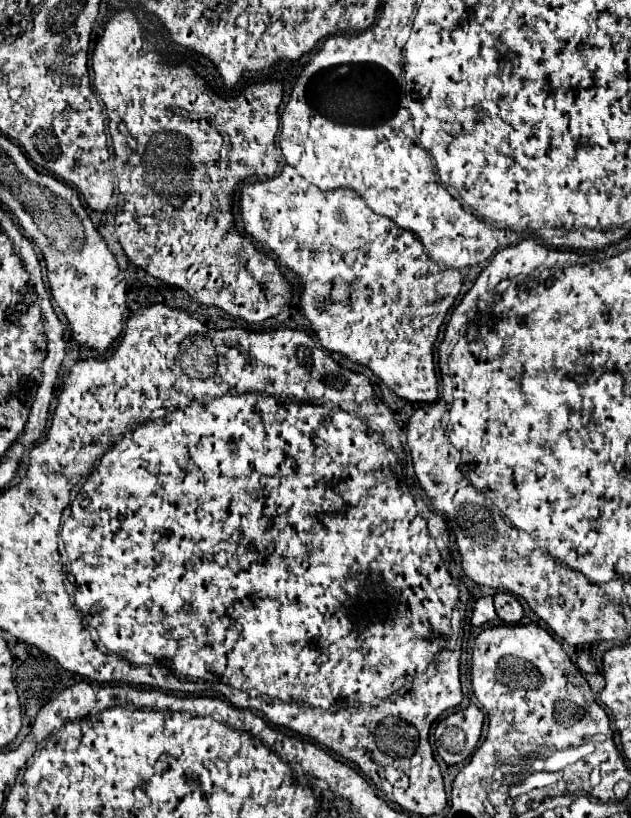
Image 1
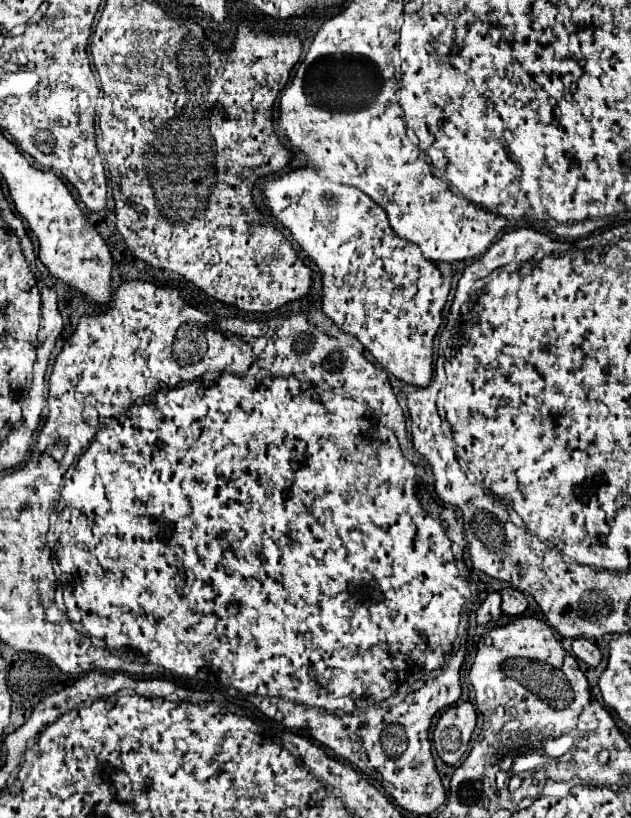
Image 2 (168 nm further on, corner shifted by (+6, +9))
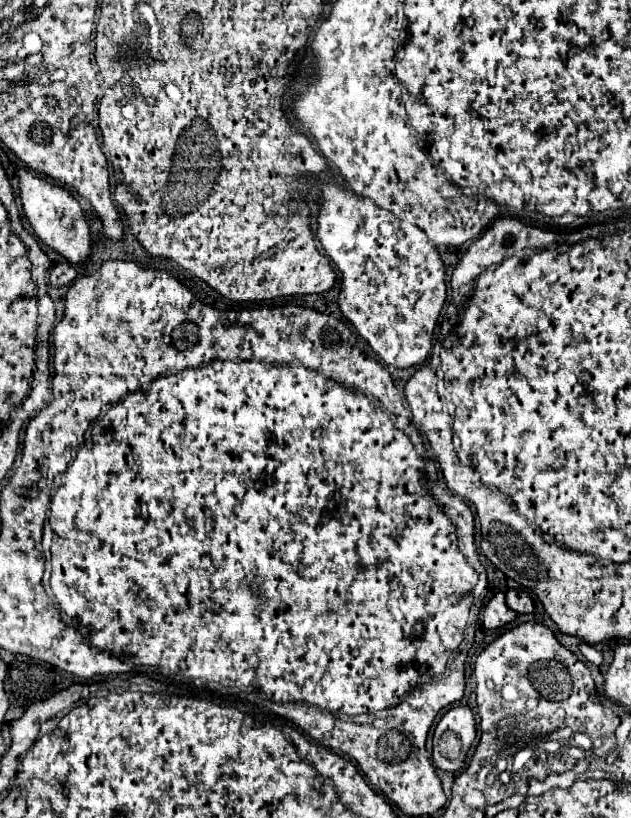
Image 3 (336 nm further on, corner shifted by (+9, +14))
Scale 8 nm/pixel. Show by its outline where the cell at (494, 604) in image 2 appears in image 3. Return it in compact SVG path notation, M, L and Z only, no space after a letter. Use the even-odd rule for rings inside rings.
M498 592L492 596L488 606L484 608L484 628L486 630L498 630L512 620L516 620L518 614L506 606L506 594Z

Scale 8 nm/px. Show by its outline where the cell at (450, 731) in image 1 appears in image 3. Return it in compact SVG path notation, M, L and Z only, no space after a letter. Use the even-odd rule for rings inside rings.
M468 706L448 710L434 730L434 766L444 772L460 770L474 738L476 722L472 710Z

